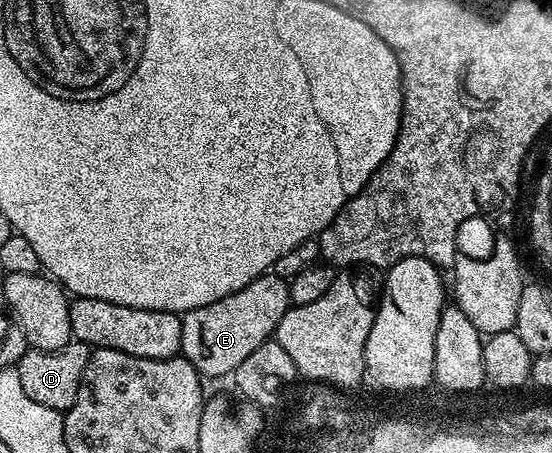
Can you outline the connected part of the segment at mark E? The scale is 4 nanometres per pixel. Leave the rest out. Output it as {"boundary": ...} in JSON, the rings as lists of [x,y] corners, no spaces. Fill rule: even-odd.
{"boundary":[[[274,271],[263,273],[253,283],[217,299],[217,303],[205,303],[205,307],[191,309],[182,314],[181,353],[204,378],[234,374],[237,367],[261,343],[272,340],[275,329],[281,323],[285,311],[292,306],[288,278],[278,277]]]}

